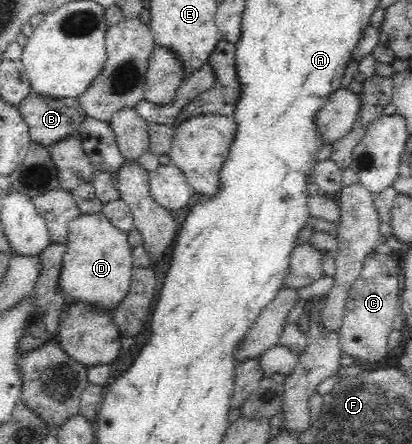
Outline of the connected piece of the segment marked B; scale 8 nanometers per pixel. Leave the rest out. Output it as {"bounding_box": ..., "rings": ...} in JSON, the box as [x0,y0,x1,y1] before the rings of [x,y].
{"bounding_box":[18,92,88,148],"rings":[[[31,92],[18,106],[19,112],[29,126],[32,141],[48,148],[79,131],[79,125],[88,117],[77,98],[52,98]]]}

